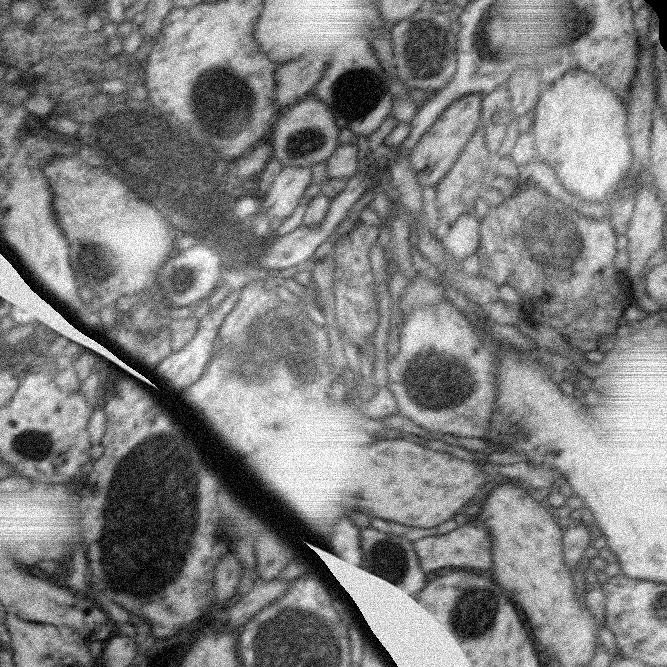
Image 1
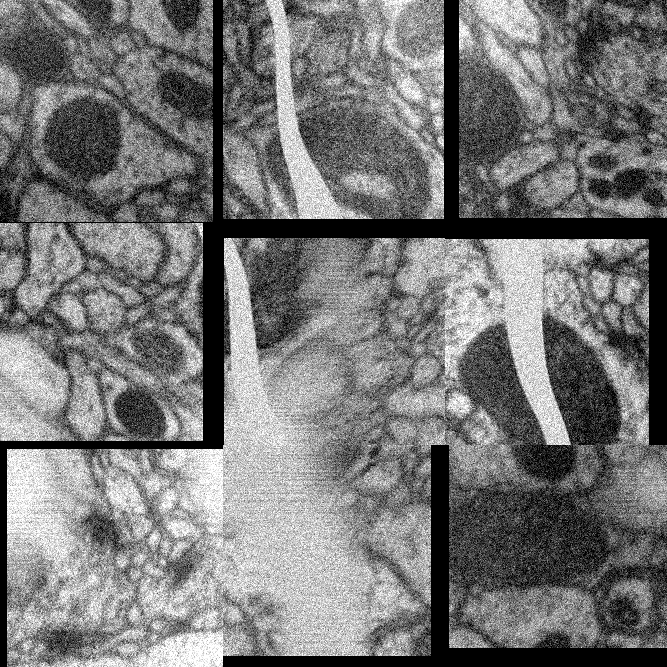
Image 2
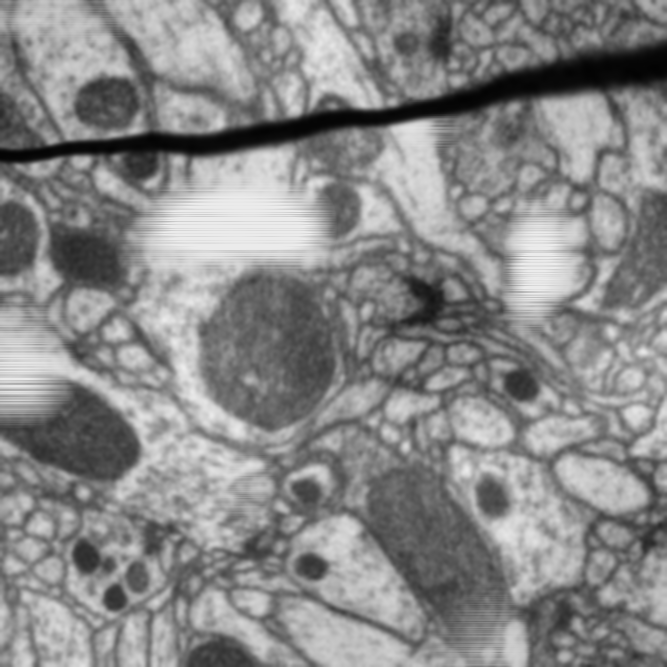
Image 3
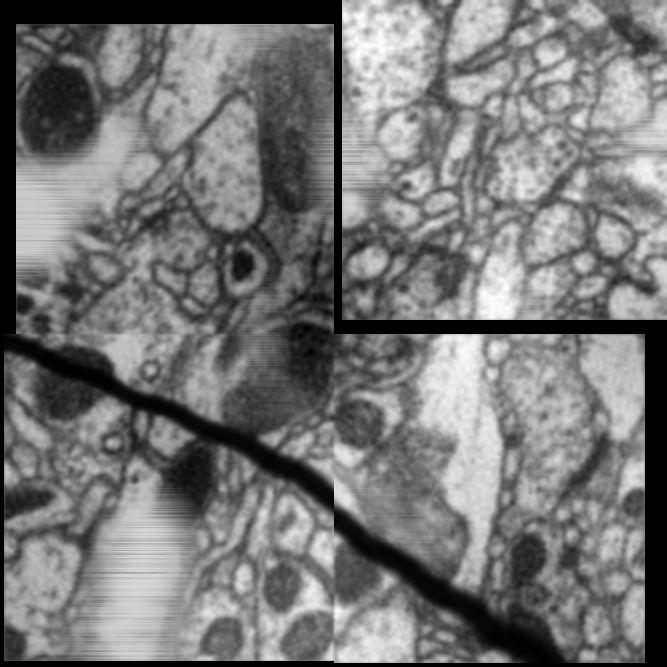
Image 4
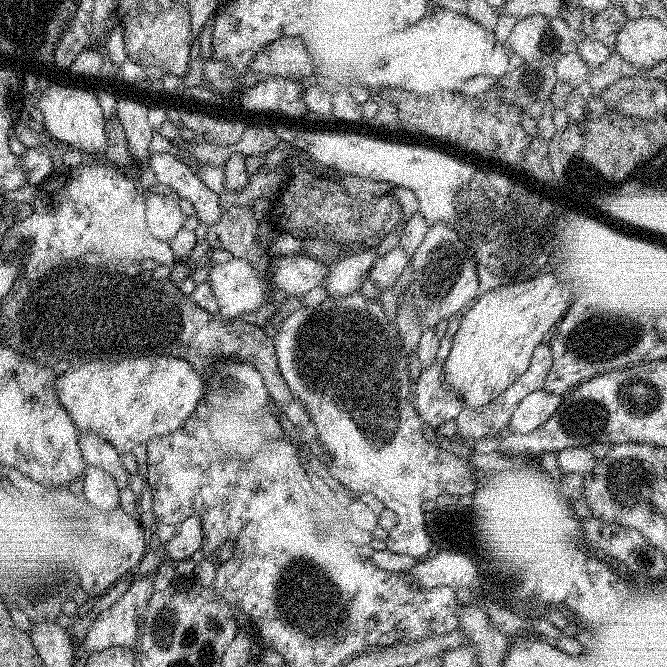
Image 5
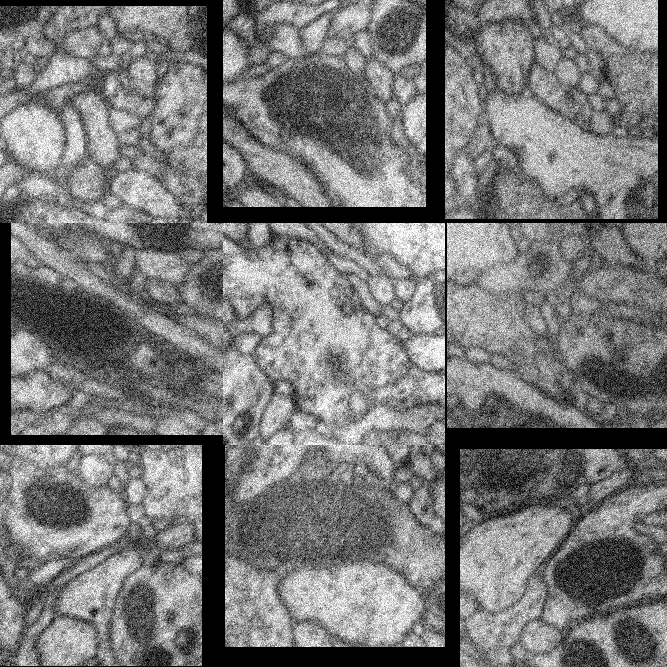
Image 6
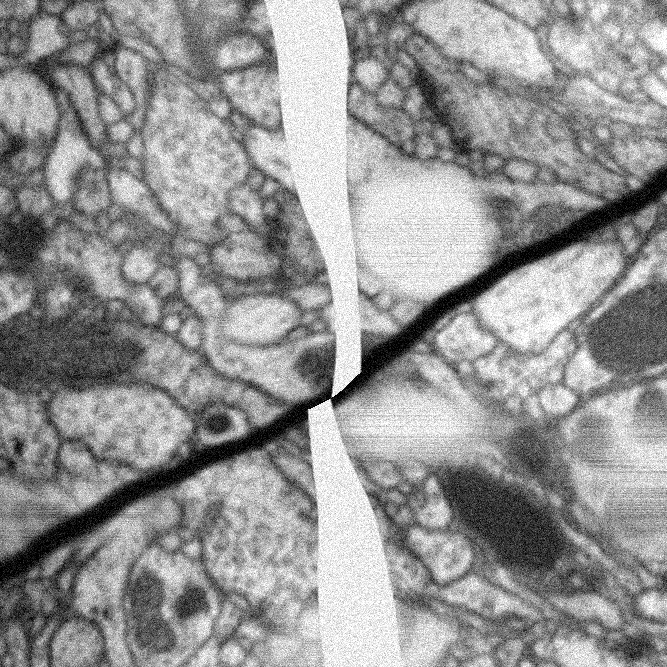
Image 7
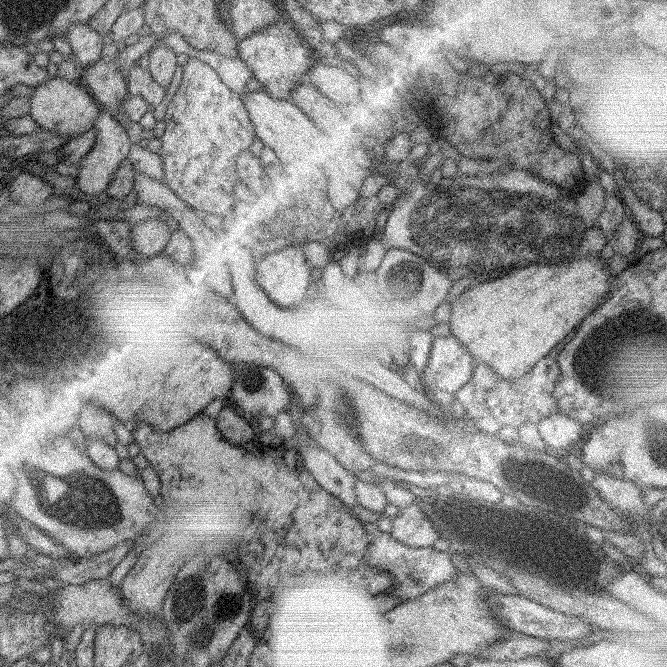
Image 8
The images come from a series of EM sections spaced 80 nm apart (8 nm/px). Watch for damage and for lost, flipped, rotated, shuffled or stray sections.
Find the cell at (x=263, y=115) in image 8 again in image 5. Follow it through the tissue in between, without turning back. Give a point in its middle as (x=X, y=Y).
(x=513, y=207)

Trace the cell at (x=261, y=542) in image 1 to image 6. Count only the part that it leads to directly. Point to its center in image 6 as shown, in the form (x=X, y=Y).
(x=316, y=109)

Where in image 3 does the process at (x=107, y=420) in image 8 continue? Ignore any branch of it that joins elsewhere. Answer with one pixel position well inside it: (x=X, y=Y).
(x=257, y=578)

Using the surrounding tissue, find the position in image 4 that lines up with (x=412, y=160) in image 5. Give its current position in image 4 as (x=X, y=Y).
(x=454, y=366)

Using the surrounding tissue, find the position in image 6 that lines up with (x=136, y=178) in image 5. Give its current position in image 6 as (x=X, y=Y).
(x=98, y=205)

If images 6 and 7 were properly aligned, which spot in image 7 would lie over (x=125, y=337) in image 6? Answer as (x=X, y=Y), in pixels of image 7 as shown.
(x=543, y=553)

